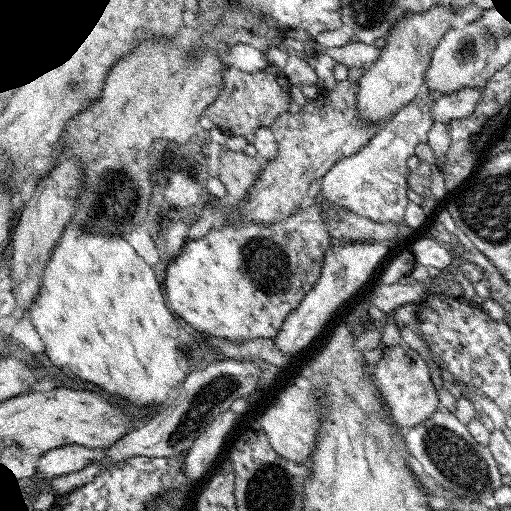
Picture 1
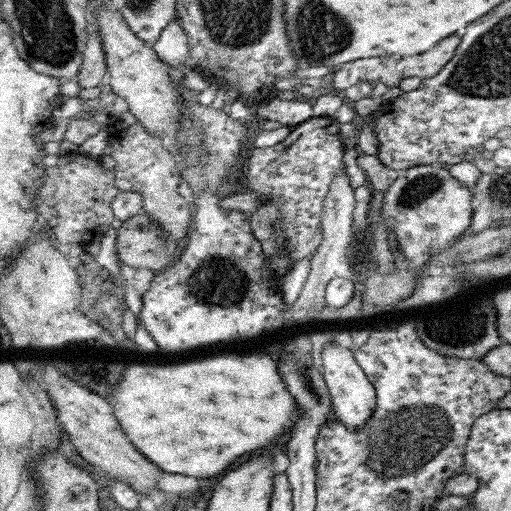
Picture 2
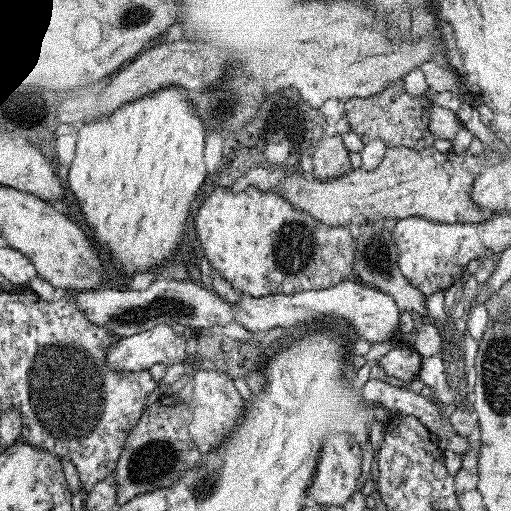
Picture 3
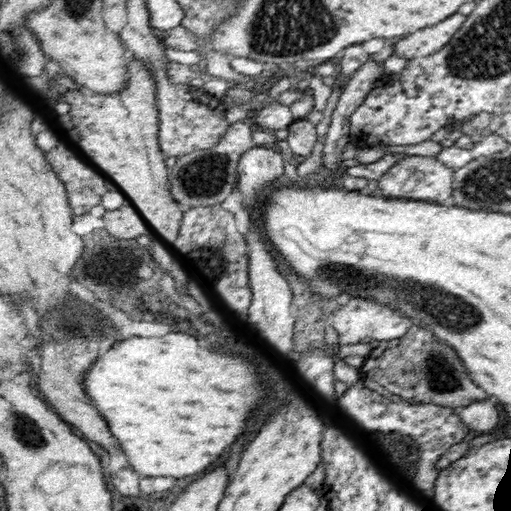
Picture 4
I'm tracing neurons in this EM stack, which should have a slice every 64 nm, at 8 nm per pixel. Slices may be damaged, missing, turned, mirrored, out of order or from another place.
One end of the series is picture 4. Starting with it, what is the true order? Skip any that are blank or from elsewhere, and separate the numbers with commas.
4, 3, 1, 2

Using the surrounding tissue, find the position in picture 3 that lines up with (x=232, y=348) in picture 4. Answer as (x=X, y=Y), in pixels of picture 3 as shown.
(x=181, y=224)

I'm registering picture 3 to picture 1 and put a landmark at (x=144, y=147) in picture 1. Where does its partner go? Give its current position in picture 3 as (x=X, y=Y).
(x=276, y=87)

